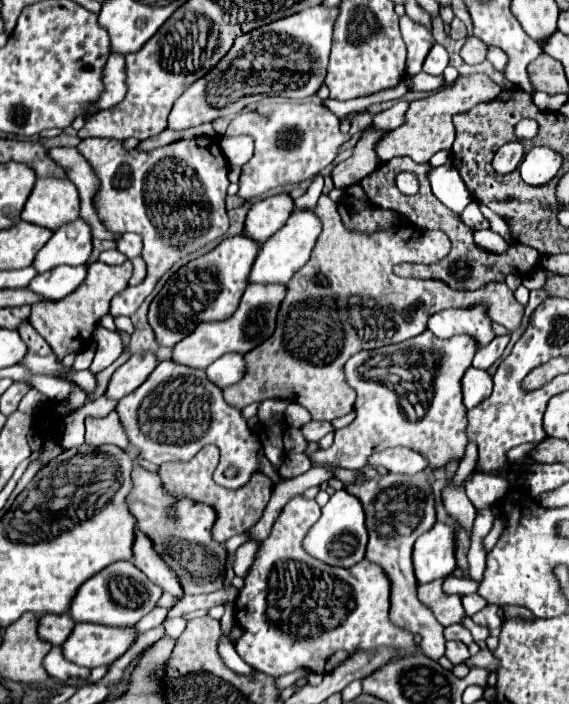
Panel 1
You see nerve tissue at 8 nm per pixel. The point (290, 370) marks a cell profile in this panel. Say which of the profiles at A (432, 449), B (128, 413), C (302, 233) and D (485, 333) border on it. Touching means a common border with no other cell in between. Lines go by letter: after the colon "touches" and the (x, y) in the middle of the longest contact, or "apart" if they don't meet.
A: touches (371, 349)
B: touches (227, 402)
C: touches (312, 248)
D: touches (461, 307)

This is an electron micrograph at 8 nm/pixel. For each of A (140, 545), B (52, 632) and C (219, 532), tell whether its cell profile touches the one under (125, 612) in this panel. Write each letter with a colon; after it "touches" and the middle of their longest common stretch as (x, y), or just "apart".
A: touches (147, 576)
B: touches (71, 617)
C: apart

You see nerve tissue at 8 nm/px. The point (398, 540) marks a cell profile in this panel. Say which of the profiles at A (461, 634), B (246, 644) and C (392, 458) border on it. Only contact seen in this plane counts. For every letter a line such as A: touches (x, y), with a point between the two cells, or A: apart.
A: touches (443, 635)
B: touches (389, 597)
C: touches (405, 474)

